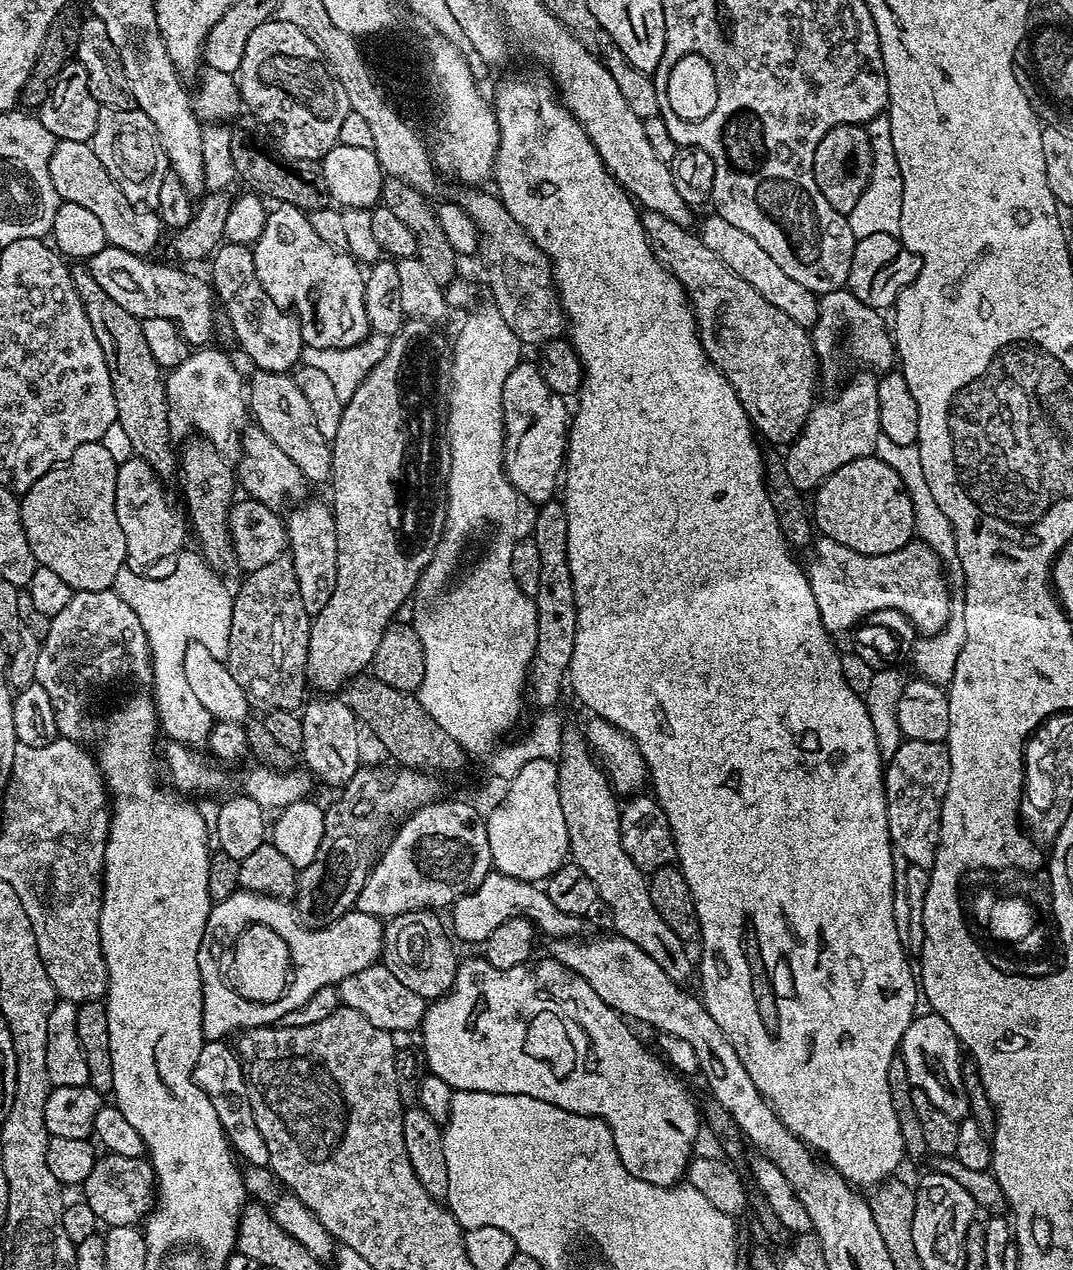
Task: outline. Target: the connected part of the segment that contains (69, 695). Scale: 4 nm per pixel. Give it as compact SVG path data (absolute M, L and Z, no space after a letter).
M112 588L106 590L73 591L70 603L58 614L50 618L50 630L40 641L38 663L34 666L36 682L46 690L54 708L59 735L65 740L87 741L92 724L88 721L88 699L95 688L112 684L115 680L144 680L152 676L152 651L148 648L146 630L138 622L138 614L122 602L122 598Z

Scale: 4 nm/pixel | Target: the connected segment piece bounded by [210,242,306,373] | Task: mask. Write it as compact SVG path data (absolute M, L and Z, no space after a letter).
M224 242L211 253L211 260L210 283L222 308L224 303L228 311L228 320L241 350L256 363L259 371L291 373L301 363L306 347L300 324L291 311L280 308L278 302L262 290L262 282L258 282L258 274L254 270L252 248L246 244Z

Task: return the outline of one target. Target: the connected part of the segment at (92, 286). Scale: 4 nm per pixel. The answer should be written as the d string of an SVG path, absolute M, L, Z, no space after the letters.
M75 263L71 267L71 278L83 309L86 310L86 316L94 331L94 338L97 338L103 357L106 358L107 369L110 372L110 384L114 387L117 427L121 428L123 436L132 448L131 453L144 460L154 470L156 476L162 480L175 477L178 472L178 454L177 451L174 452L172 444L174 437L169 426L169 404L168 395L165 392L164 372L155 362L150 346L147 345L146 336L141 328L141 319L130 314L128 310L123 309L118 302L114 301L114 298L111 298L110 294L107 294L106 290L95 281L87 265Z

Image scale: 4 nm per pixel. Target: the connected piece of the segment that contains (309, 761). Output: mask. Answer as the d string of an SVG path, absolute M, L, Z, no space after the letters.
M309 699L302 708L302 715L300 716L302 750L299 755L304 759L305 765L303 764L303 767L319 783L321 780L324 784L343 786L350 782L355 772L362 767L362 761L360 761L360 731L362 731L362 725L343 699L316 699L320 700Z

